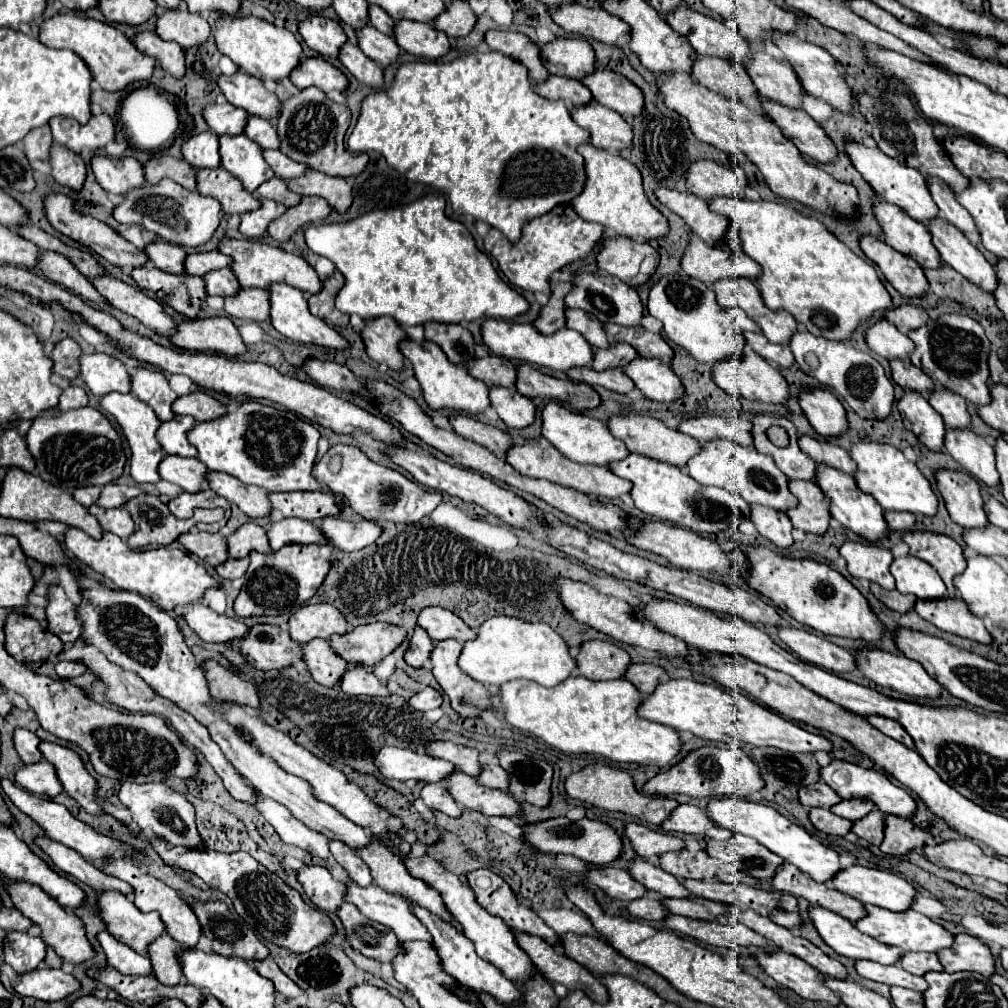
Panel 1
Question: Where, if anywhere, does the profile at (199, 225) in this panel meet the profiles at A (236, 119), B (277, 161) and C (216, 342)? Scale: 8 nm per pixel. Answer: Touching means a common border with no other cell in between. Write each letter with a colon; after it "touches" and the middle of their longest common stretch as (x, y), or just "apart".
A: apart
B: apart
C: apart

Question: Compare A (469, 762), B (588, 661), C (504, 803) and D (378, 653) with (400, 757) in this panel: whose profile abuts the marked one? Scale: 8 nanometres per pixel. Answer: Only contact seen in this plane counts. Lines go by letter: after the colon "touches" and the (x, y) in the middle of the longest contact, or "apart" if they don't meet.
A: touches (441, 759)
B: apart
C: touches (447, 776)
D: apart

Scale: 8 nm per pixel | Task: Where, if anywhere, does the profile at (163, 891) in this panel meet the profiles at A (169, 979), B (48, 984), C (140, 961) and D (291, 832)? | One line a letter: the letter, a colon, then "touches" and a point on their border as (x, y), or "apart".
A: touches (176, 940)
B: apart
C: apart
D: apart

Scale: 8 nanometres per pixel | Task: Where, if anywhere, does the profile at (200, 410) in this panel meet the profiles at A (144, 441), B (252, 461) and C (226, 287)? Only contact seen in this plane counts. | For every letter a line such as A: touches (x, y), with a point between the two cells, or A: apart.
A: apart
B: touches (213, 418)
C: apart

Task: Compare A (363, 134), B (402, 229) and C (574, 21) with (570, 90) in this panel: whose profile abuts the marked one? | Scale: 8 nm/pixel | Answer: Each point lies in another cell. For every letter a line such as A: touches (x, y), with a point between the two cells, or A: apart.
A: touches (549, 99)
B: apart
C: apart

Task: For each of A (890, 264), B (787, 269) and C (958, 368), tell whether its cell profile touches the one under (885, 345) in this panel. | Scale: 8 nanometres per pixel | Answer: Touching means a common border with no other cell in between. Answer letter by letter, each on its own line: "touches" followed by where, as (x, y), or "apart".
A: apart
B: touches (870, 324)
C: touches (913, 343)

